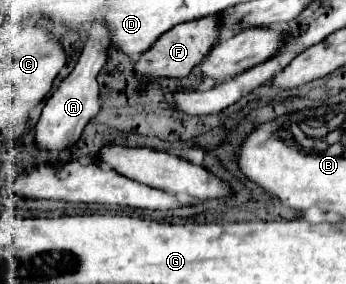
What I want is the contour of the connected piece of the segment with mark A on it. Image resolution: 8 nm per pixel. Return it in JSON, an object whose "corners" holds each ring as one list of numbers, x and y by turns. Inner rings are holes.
{"corners":[[94,23,88,29,88,43,74,67,74,71,60,83,60,87,50,95,50,99,46,101,40,121,36,125,36,147,42,151,64,151,68,147,72,147,84,127,98,115,100,111,100,97,98,97,98,83,96,83,96,75,102,69,102,65,106,63,106,55,108,55,108,29,102,23]]}

